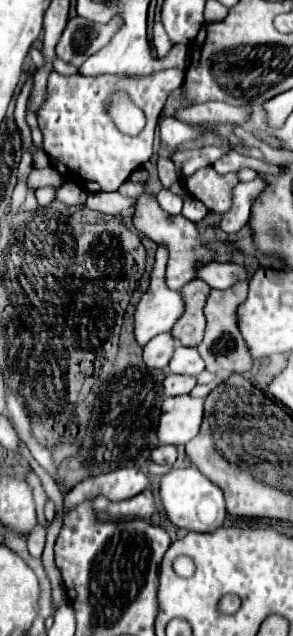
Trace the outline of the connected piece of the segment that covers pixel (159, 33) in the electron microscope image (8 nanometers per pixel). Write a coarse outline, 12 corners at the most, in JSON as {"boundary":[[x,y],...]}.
{"boundary":[[161,22],[153,25],[153,45],[159,58],[172,47]]}

